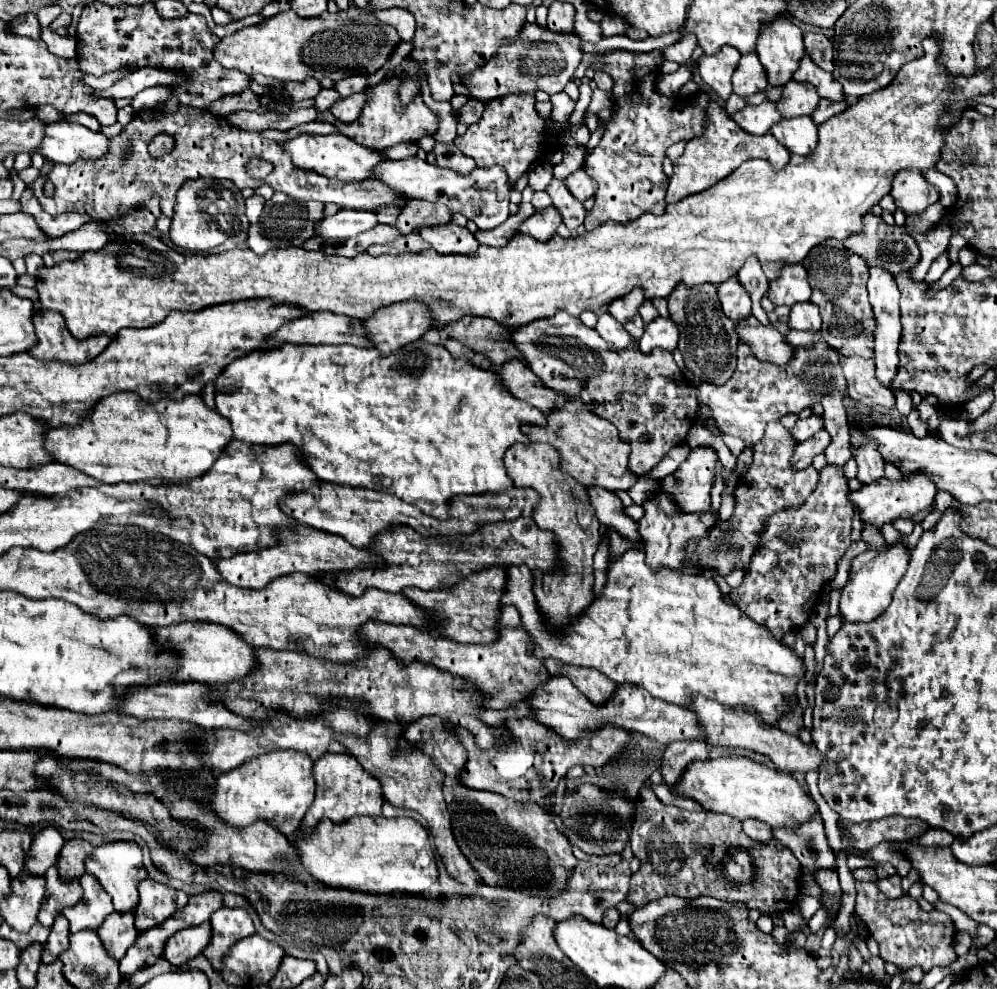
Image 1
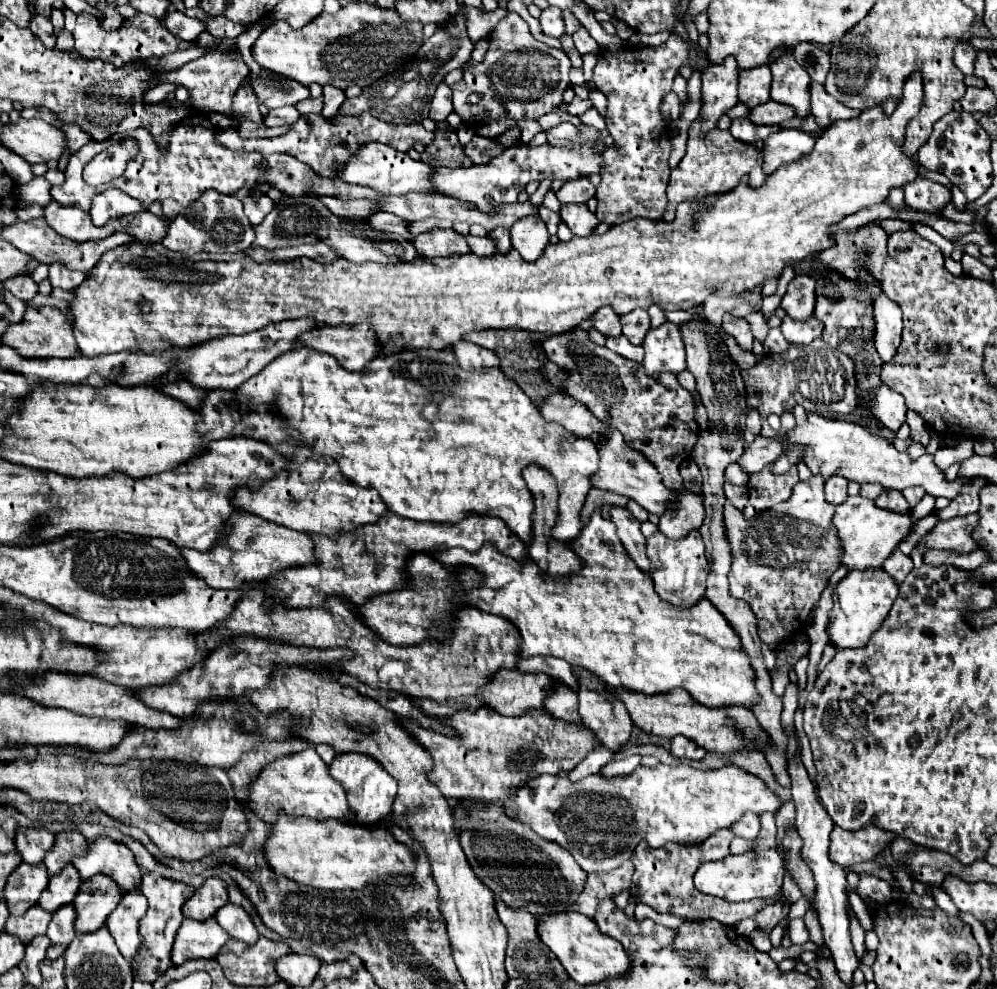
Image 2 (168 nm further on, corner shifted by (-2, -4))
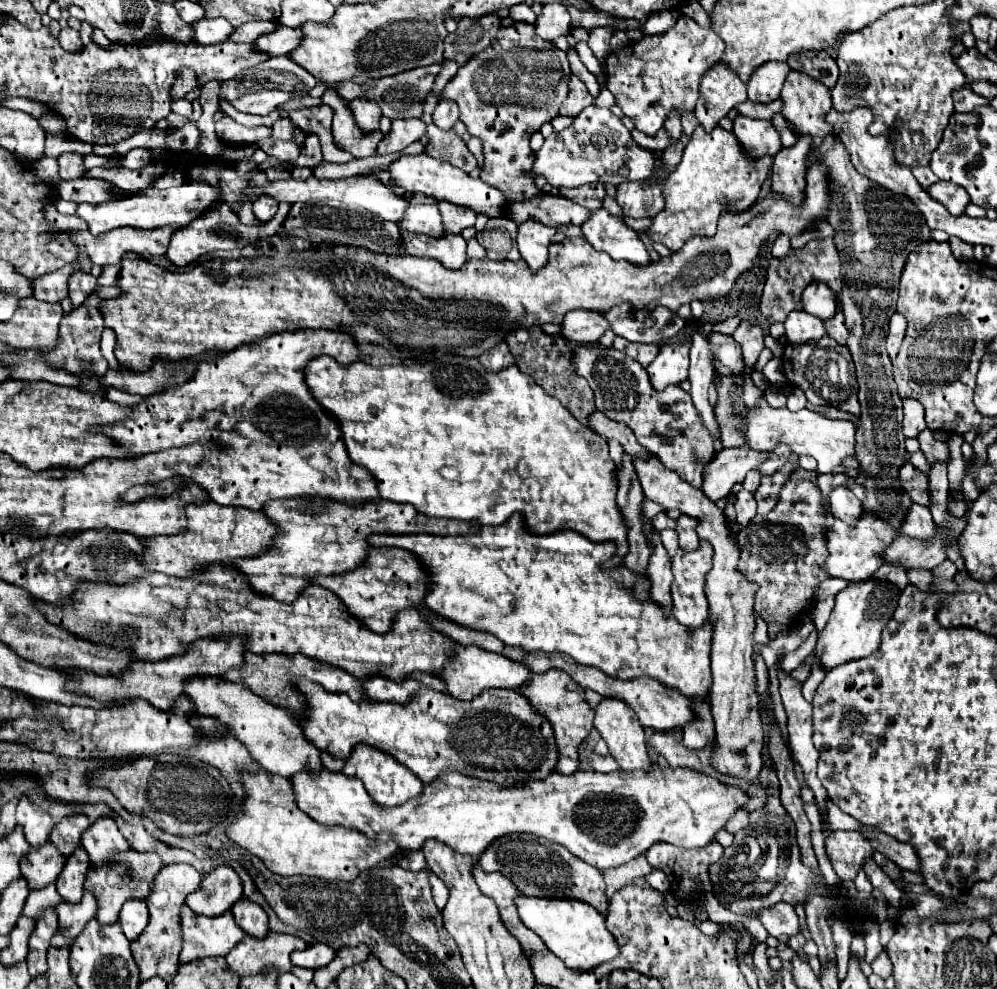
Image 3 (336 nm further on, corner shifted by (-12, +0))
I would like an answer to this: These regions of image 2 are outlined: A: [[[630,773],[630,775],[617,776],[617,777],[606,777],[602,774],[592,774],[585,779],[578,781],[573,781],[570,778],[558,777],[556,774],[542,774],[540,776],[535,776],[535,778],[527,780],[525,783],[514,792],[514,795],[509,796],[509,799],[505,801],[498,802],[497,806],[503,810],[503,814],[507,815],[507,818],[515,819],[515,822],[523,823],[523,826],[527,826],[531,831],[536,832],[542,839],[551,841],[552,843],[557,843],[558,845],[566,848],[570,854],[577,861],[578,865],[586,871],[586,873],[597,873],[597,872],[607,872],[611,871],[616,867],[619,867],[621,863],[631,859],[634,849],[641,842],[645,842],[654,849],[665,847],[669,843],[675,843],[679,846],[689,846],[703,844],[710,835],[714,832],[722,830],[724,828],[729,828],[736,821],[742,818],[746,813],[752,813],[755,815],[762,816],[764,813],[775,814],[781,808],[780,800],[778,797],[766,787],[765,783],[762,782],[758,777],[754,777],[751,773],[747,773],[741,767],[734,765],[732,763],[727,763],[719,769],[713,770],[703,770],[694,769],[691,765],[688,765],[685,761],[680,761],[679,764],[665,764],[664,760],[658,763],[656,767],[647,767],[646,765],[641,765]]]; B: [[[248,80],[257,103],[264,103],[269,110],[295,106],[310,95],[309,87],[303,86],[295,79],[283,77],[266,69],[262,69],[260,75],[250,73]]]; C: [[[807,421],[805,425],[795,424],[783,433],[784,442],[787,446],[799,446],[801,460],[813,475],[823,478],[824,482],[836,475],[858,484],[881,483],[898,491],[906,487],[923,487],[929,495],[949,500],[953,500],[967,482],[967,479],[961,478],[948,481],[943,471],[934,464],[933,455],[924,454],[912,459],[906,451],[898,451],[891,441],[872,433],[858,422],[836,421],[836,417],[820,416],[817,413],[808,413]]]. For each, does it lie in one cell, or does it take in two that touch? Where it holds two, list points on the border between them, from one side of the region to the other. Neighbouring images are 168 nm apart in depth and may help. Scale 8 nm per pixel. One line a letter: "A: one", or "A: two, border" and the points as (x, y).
A: one
B: one
C: one

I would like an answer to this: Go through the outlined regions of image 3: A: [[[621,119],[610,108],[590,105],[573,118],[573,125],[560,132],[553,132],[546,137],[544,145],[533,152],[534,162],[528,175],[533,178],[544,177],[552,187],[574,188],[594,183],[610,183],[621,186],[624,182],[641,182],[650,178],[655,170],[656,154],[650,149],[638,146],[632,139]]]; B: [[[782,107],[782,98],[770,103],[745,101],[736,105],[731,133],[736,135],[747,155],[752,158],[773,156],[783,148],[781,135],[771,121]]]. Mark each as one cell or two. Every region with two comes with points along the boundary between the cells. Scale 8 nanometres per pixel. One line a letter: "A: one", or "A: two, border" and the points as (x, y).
A: one
B: two, border (736, 113), (752, 118), (768, 118), (770, 120)

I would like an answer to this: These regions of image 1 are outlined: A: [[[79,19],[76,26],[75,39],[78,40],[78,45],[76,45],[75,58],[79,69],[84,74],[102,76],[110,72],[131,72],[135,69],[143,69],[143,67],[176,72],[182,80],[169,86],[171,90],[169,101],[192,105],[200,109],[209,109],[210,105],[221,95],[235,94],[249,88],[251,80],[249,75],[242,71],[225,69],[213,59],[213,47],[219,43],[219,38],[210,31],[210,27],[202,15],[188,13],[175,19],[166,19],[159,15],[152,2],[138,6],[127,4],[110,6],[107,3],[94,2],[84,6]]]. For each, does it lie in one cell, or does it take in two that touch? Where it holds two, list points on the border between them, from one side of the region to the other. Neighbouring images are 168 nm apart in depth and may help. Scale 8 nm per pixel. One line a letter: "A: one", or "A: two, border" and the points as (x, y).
A: one

